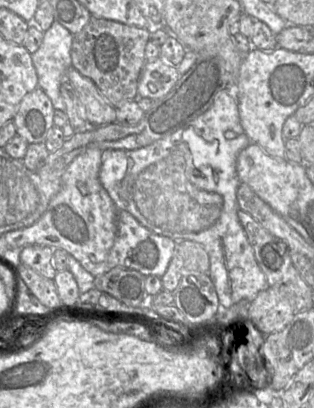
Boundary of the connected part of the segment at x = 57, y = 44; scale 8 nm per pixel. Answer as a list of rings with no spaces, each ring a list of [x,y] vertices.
[[[56,20],[43,33],[40,47],[31,54],[37,73],[38,88],[49,97],[55,110],[65,111],[60,85],[71,67],[73,34]]]

